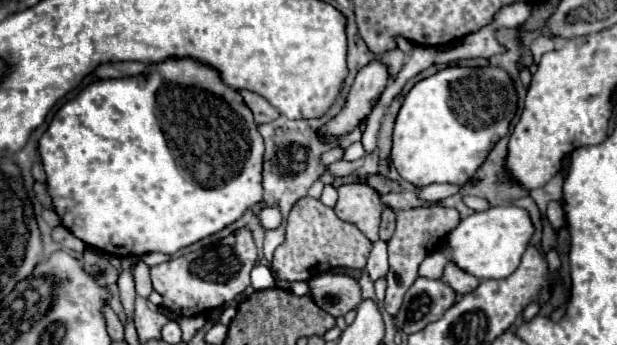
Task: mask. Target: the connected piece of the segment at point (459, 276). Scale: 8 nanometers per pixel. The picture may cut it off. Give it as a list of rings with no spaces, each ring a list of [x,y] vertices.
[[[448,262],[448,264],[446,264],[442,280],[448,282],[448,284],[456,290],[456,294],[460,294],[460,296],[472,292],[472,290],[478,288],[478,284],[480,284],[480,280],[478,280],[476,276],[472,276],[472,274],[468,274],[466,270],[458,268],[454,262]]]

